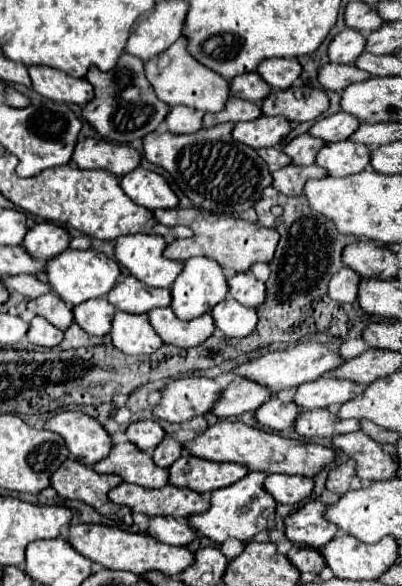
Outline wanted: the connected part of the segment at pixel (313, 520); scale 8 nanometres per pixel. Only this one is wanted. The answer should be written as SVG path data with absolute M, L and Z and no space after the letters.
M308 501L294 513L290 513L284 519L284 533L290 543L320 549L324 543L328 543L336 533L338 527L332 527L324 519L326 505L320 501Z

